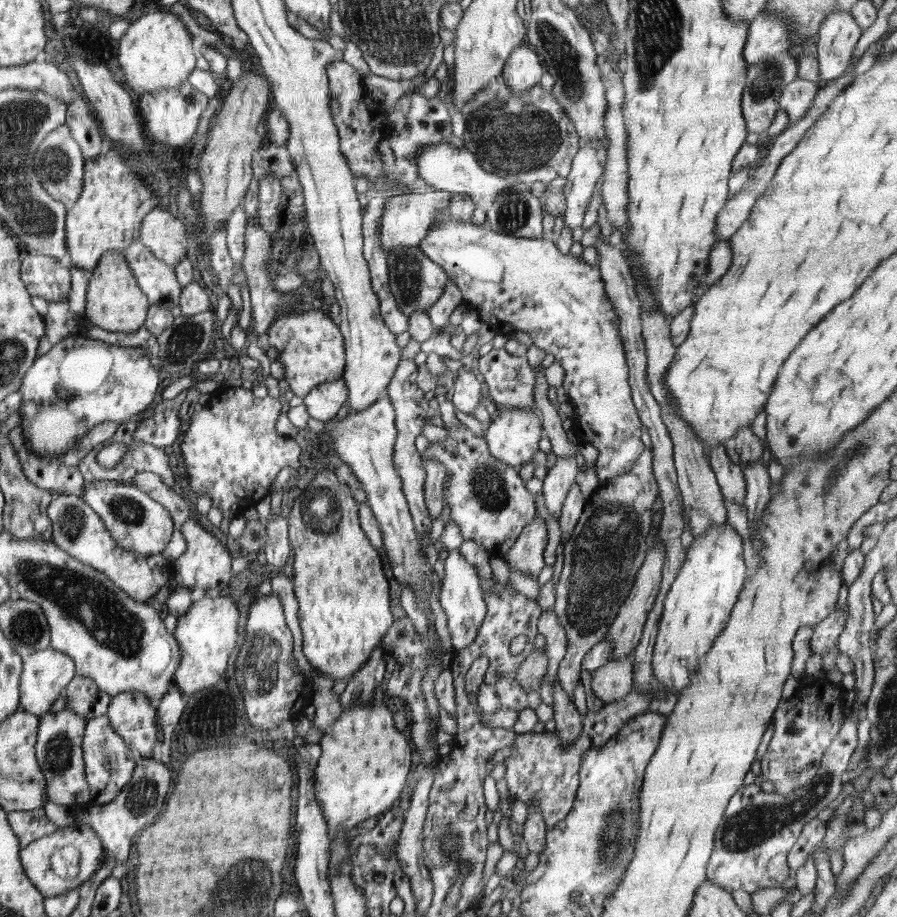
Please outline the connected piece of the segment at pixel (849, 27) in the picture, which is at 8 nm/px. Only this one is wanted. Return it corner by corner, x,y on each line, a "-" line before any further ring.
848,11
828,13
814,44
821,79
833,80
842,75
850,66
852,52
863,32
856,24
856,20
852,20
852,13

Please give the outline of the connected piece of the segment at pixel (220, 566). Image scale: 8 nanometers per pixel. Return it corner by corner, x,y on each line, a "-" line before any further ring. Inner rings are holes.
190,518
181,528
182,534
187,542
184,554
172,560
174,573
173,578
182,586
187,586
190,590
195,588
212,588
216,593
224,593
228,589
228,580
230,580
230,566
232,566
232,556
230,552
222,546
218,538
214,538
204,526
196,520

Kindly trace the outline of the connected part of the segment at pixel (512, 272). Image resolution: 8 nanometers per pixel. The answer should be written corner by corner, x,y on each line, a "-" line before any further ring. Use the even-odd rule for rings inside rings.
439,212
435,214
435,220
431,224
427,237
419,244
418,248
422,254
426,255
430,260
433,260
436,264
439,264
449,276
450,280
456,283
456,286
461,290
463,301
465,303
471,303
476,308
476,314
479,315
483,324
488,324
496,330
499,334
511,336
516,332
528,332
533,338
536,338
536,345
538,348
542,348
547,354
552,354
555,358
555,362
560,364
564,369
564,383
563,387
566,389
566,393
569,397
569,402
574,409
575,420
572,432
576,435
578,444
589,443
596,450
599,455
595,462
595,467
598,473
600,484
607,483
614,477
620,476
623,472
626,472
640,456
640,453
645,449
642,443
641,436
643,433
643,423
638,416
638,412
634,406
632,399
632,390
629,383
629,369
626,363
626,355
624,350
624,343
621,341
620,334
620,319
610,300
608,293
605,289
605,282
602,278
600,267
597,264
588,264
584,259
579,259
573,256
571,253
564,254
555,243
555,239
549,238
518,238
515,236
506,236
498,232
490,230
485,225
472,224
470,220
462,222
461,220
454,220
449,212

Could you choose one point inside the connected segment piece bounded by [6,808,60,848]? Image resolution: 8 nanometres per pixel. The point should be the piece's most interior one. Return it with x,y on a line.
28,825

